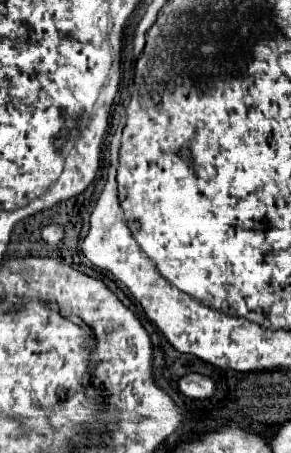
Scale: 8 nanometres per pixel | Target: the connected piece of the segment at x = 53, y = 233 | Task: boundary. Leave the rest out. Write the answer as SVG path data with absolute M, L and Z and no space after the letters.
M48 225L48 227L42 229L42 239L44 239L48 245L56 245L56 243L62 239L62 235L64 235L64 231L62 231L62 227L58 227L58 225Z

